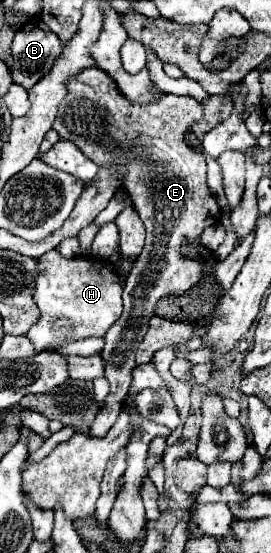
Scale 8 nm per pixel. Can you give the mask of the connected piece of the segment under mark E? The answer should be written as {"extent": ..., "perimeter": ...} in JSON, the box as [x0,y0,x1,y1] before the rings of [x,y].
{"extent":[52,67,220,437],"perimeter":[[[96,67],[84,69],[84,71],[80,71],[80,75],[74,75],[72,79],[68,79],[68,95],[64,97],[64,103],[60,103],[60,107],[58,107],[56,121],[54,121],[52,129],[62,139],[72,141],[98,167],[116,167],[116,165],[128,167],[128,175],[124,177],[124,189],[132,197],[134,207],[146,227],[144,249],[138,255],[134,269],[126,277],[124,295],[122,295],[124,297],[124,313],[110,327],[110,331],[104,337],[106,345],[104,345],[104,351],[100,353],[100,357],[104,359],[104,369],[106,369],[104,377],[110,381],[110,393],[104,401],[104,409],[100,411],[100,415],[96,415],[96,419],[90,427],[90,437],[104,437],[112,429],[112,425],[116,423],[116,419],[124,407],[124,399],[126,399],[126,393],[128,393],[128,387],[132,381],[132,369],[136,367],[134,353],[148,331],[148,321],[156,315],[156,303],[162,297],[184,295],[190,287],[194,287],[202,281],[201,260],[186,259],[180,252],[184,241],[194,243],[206,227],[218,225],[218,221],[220,221],[220,215],[218,215],[220,207],[216,205],[214,197],[210,195],[210,191],[206,187],[206,161],[204,161],[202,153],[194,153],[184,143],[184,133],[188,131],[188,127],[192,123],[202,119],[202,109],[204,109],[204,103],[196,101],[190,95],[184,95],[184,97],[162,95],[156,103],[146,103],[146,105],[130,103],[124,99],[122,93],[118,93],[114,81],[104,71],[98,71]]]}

